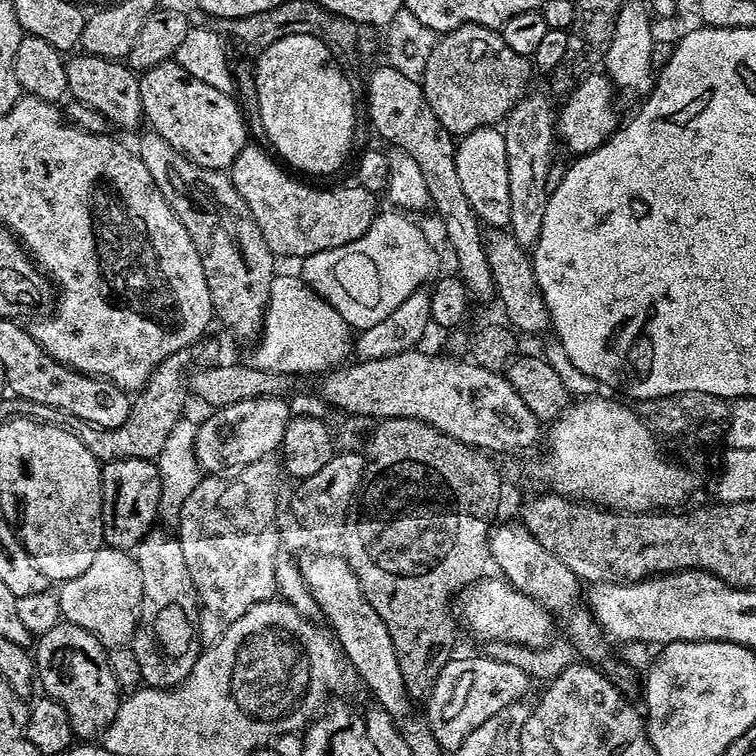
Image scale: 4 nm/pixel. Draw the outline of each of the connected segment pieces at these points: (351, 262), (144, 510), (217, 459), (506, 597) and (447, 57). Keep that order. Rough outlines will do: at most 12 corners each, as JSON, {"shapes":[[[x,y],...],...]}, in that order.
{"shapes":[[[381,211],[362,238],[305,256],[304,283],[353,330],[438,272],[417,221]],[[151,460],[100,469],[104,542],[135,549],[160,516]],[[279,396],[209,411],[195,429],[201,473],[269,459],[294,415]],[[503,578],[463,593],[482,642],[545,648],[553,617]],[[497,29],[437,39],[422,87],[453,137],[499,125],[529,57]]]}

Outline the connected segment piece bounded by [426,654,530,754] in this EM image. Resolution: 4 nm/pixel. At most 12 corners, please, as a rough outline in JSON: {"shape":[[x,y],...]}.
{"shape":[[483,654],[449,660],[426,701],[445,753],[498,710],[530,677]]}

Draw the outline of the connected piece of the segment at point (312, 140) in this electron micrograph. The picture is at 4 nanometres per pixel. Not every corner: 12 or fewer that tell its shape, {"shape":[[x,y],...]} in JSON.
{"shape":[[318,38],[255,64],[260,124],[297,173],[352,148],[351,79]]}

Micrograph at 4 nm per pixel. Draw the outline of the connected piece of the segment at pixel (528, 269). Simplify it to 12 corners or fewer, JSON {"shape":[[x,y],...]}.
{"shape":[[512,236],[487,237],[496,296],[517,333],[552,319],[531,255]]}

